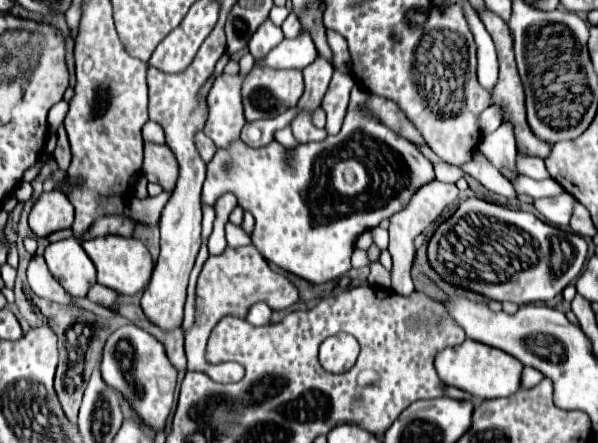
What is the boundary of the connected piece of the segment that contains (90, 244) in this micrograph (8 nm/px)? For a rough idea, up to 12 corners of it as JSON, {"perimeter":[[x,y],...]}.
{"perimeter":[[139,239],[83,241],[97,283],[121,295],[147,289],[153,273]]}

